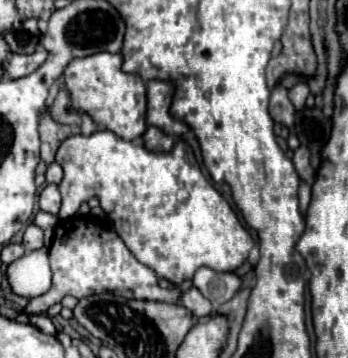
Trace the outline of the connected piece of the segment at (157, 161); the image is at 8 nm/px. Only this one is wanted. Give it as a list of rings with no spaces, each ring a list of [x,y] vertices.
[[[100,130],[92,136],[78,134],[64,140],[56,154],[56,162],[64,168],[64,180],[58,184],[62,194],[58,218],[72,218],[84,200],[98,196],[100,206],[112,218],[124,244],[136,260],[152,268],[158,278],[166,278],[172,284],[182,284],[184,280],[192,280],[194,272],[202,266],[216,272],[232,272],[244,264],[254,248],[254,238],[246,232],[232,206],[204,178],[192,148],[182,140],[176,142],[170,152],[148,152],[140,142],[128,142],[108,130]]]

